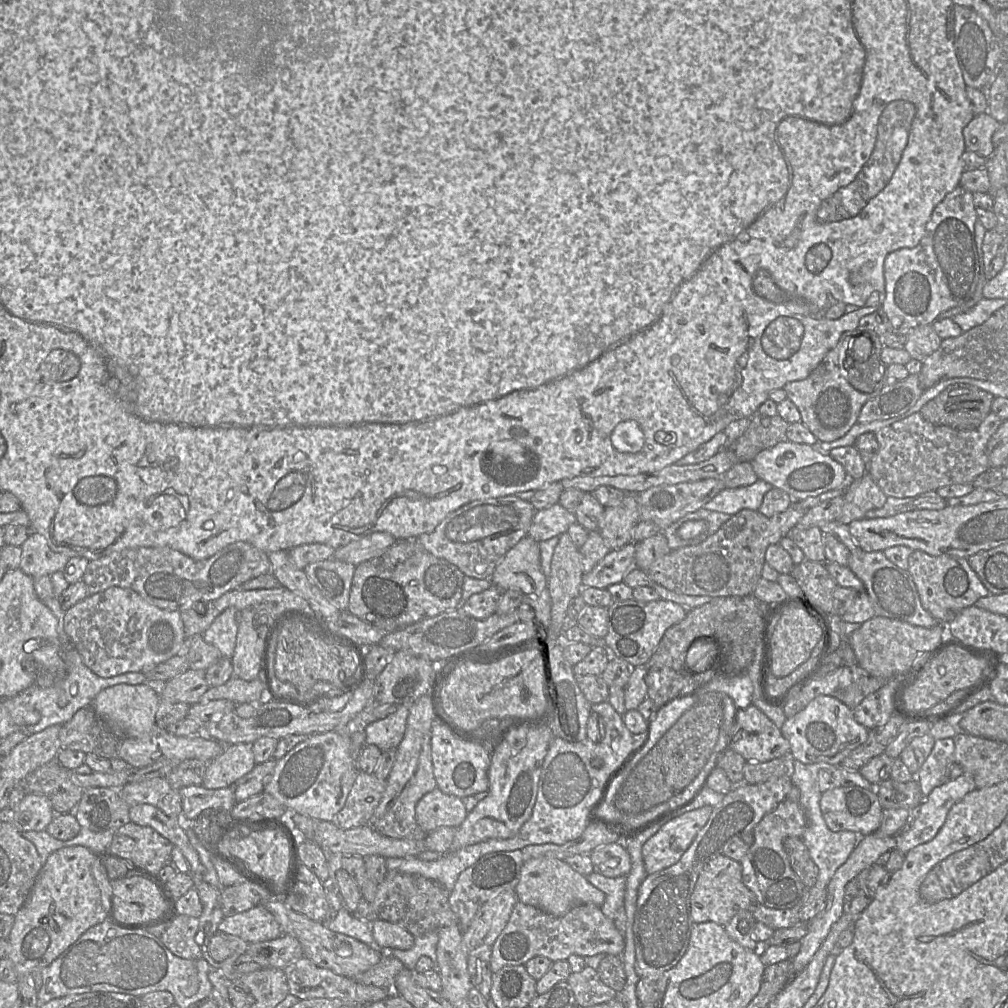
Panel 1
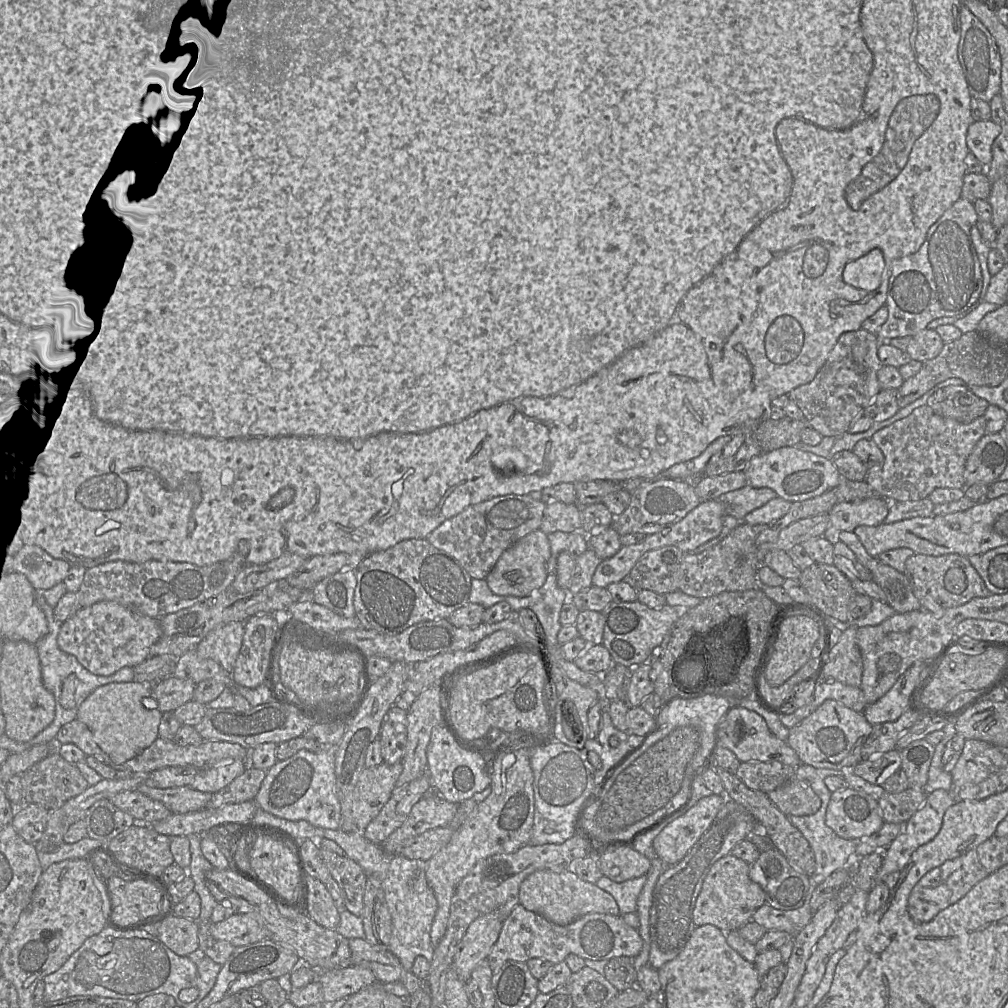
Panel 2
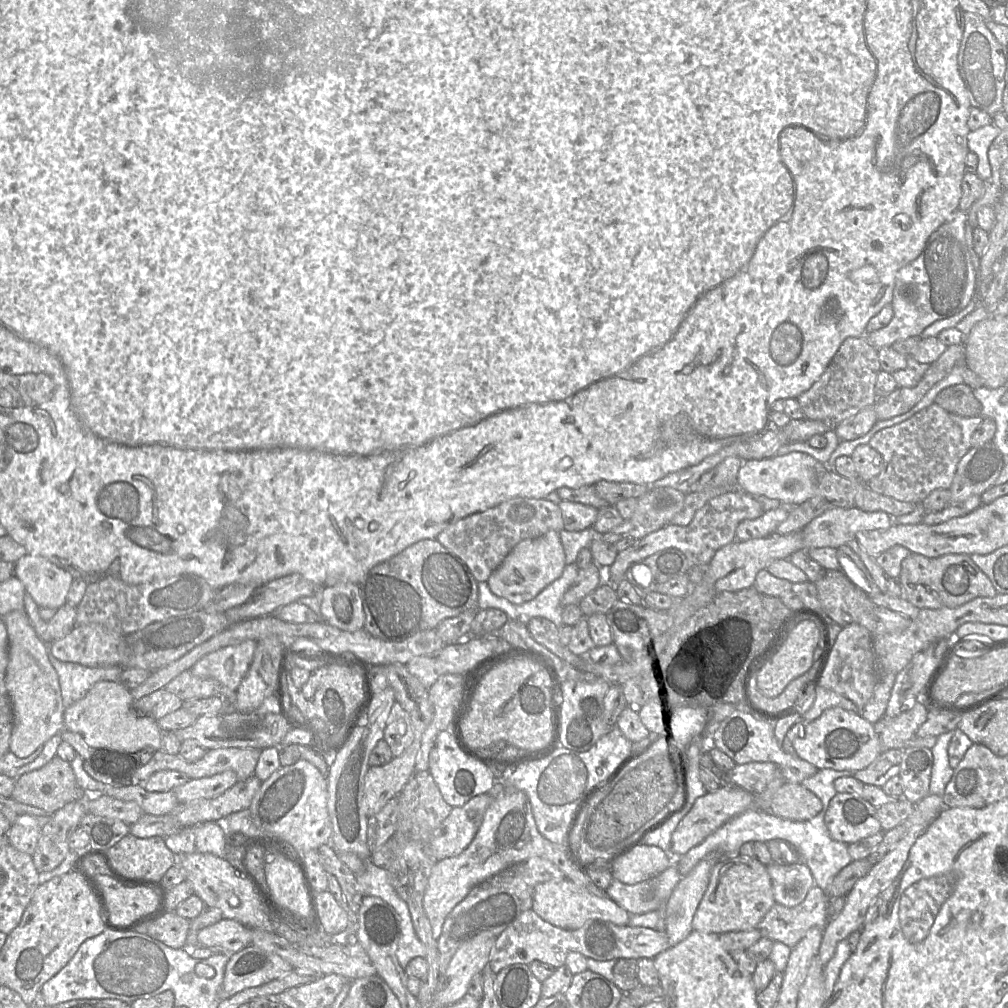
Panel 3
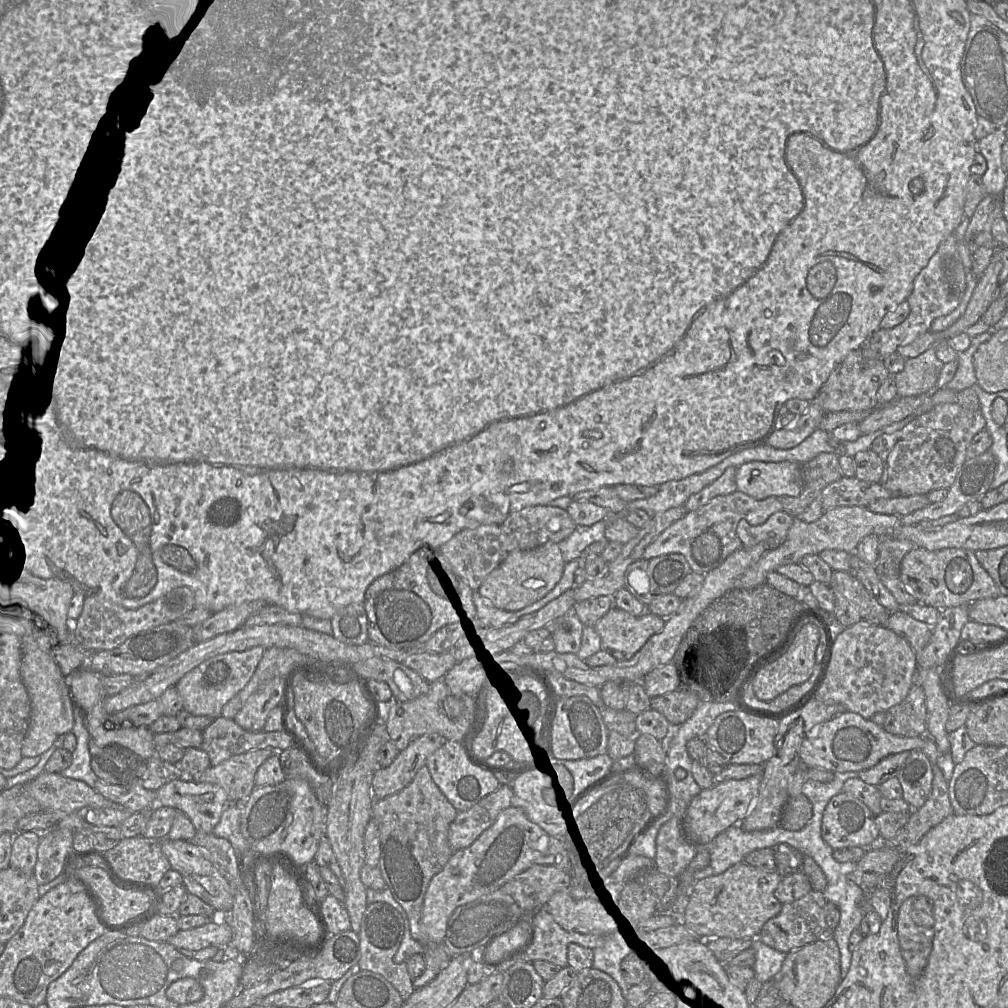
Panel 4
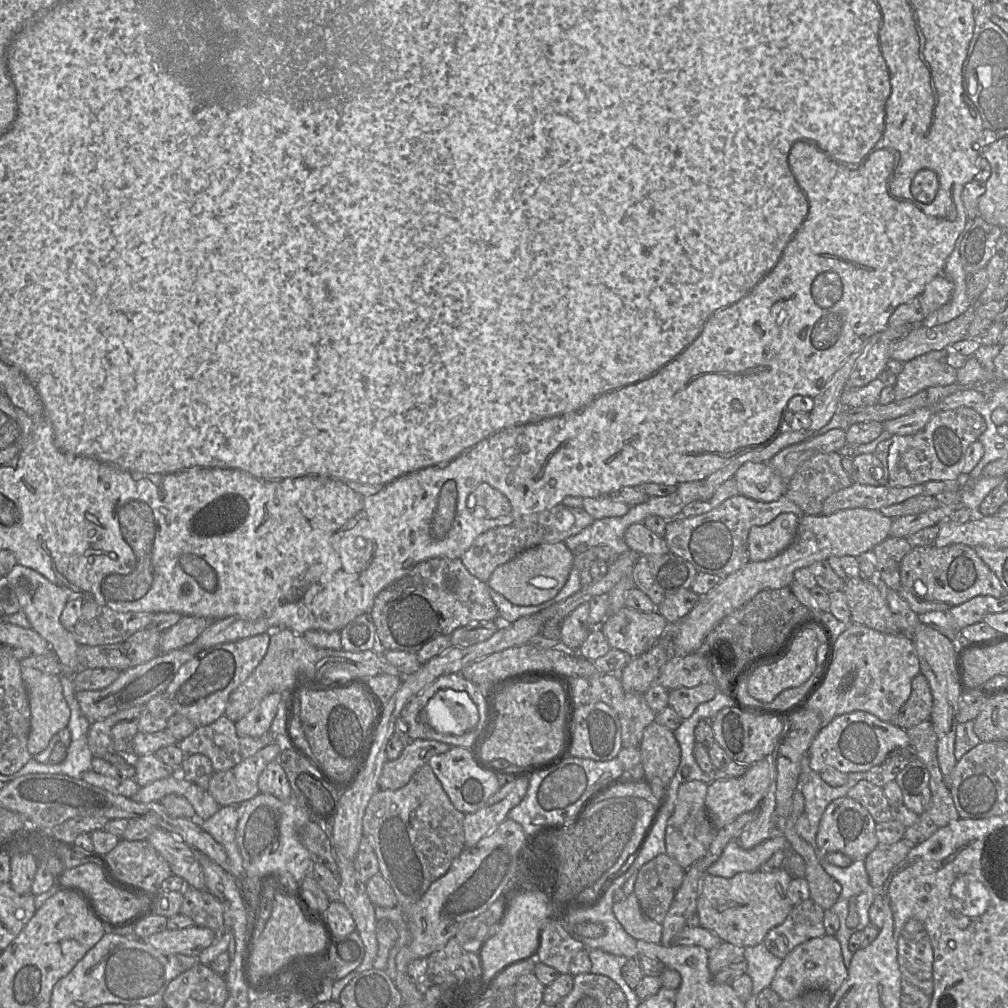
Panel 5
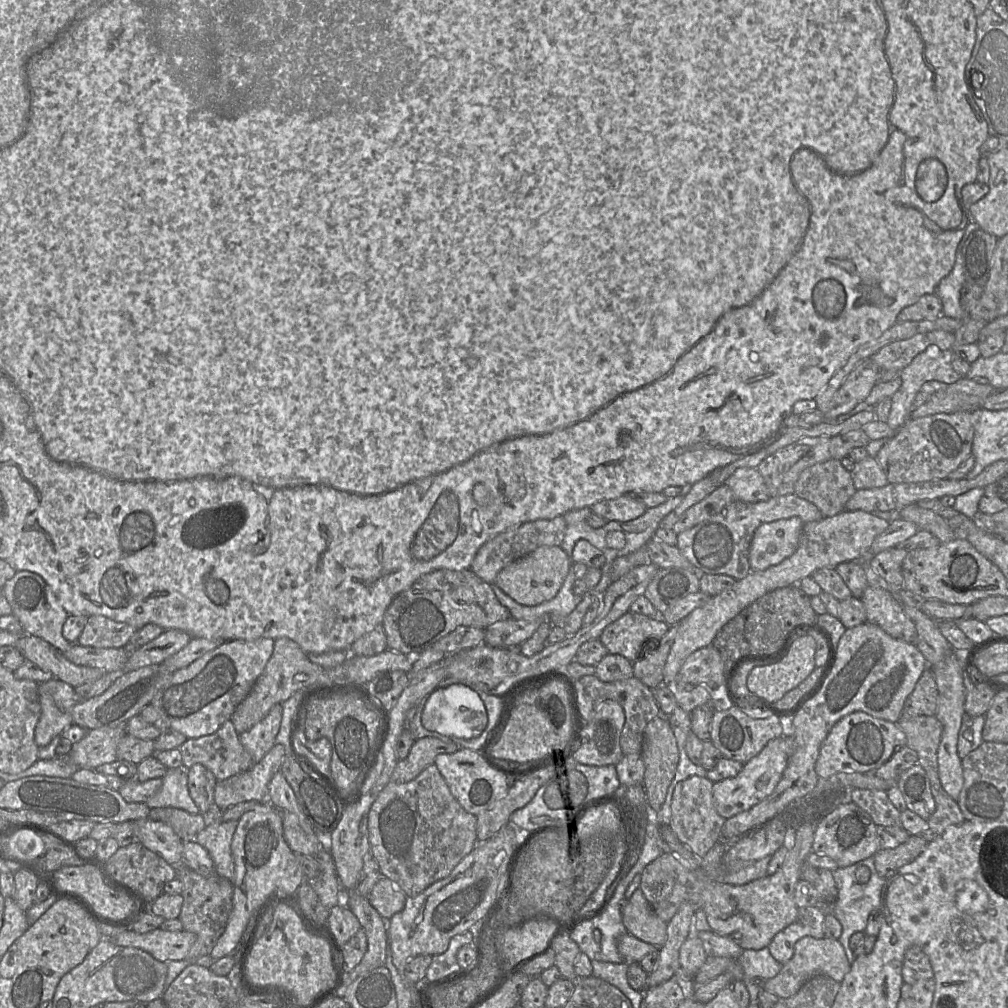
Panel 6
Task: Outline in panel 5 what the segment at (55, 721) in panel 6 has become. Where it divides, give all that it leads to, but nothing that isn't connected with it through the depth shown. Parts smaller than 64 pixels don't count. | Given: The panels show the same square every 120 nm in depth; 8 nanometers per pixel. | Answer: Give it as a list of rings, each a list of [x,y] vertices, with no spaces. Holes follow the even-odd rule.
[[[22,667],[21,675],[31,710],[31,725],[27,749],[32,757],[34,757],[46,749],[53,735],[67,727],[71,711],[63,694],[62,679],[60,676],[43,673],[31,667]]]

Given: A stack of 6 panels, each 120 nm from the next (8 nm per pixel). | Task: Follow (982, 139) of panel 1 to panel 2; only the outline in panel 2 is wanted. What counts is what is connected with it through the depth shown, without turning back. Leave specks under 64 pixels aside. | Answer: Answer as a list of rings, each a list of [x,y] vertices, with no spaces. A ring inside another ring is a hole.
[[[991,120],[973,122],[968,128],[966,144],[969,152],[987,168],[992,161],[992,143],[1000,134],[1000,126]]]

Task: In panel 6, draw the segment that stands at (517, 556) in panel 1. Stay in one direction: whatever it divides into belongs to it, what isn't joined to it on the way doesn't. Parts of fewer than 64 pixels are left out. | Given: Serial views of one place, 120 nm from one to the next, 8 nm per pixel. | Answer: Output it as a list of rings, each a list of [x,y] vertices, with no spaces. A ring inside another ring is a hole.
[[[542,546],[513,561],[497,575],[494,585],[517,603],[536,606],[554,598],[560,590],[572,565],[571,558],[560,546]]]

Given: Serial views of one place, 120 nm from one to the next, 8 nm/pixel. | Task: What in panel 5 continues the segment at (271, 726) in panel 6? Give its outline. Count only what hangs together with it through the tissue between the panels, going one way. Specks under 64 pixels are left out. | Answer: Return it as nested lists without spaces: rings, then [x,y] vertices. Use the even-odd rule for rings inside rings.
[[[271,693],[264,697],[257,706],[235,723],[237,734],[260,737],[269,732],[281,698],[281,693]]]

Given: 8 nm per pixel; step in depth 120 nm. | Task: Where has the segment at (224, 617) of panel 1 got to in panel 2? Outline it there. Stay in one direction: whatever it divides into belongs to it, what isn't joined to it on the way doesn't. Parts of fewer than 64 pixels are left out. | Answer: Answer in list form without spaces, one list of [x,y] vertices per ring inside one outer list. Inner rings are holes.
[[[230,622],[208,633],[196,646],[197,655],[212,659],[232,673],[244,635],[244,623]]]

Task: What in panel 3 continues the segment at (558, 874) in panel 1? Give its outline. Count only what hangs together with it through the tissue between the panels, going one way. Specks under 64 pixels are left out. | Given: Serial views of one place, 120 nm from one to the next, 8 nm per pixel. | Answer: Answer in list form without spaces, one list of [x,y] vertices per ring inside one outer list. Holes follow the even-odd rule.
[[[568,879],[538,884],[534,889],[532,910],[543,920],[567,930],[579,929],[590,919],[611,922],[618,926],[628,925],[630,922],[630,913],[610,897],[595,896]]]

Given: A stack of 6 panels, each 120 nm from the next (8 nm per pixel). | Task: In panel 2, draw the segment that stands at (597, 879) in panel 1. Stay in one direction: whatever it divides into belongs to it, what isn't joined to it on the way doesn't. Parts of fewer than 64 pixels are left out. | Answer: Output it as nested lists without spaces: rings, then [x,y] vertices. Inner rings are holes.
[[[603,875],[595,884],[614,897],[622,916],[637,911],[637,900],[643,890],[646,879],[647,876],[643,875],[624,882],[614,882]]]

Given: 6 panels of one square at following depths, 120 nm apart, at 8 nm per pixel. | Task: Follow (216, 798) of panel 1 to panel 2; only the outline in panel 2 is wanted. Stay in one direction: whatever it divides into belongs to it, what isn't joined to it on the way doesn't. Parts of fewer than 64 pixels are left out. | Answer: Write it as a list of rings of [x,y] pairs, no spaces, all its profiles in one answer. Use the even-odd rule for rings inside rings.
[[[142,783],[136,790],[153,800],[162,802],[174,814],[201,810],[212,797],[212,793],[193,789],[190,785],[159,789]]]

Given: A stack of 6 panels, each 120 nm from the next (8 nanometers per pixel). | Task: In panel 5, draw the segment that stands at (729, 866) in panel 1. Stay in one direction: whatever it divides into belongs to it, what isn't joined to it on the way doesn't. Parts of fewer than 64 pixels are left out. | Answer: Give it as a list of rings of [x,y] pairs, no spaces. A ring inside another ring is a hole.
[[[783,869],[774,872],[741,872],[731,878],[704,875],[697,899],[700,927],[714,932],[722,942],[749,947],[763,943],[770,929],[785,921],[793,904],[787,891],[792,877]]]

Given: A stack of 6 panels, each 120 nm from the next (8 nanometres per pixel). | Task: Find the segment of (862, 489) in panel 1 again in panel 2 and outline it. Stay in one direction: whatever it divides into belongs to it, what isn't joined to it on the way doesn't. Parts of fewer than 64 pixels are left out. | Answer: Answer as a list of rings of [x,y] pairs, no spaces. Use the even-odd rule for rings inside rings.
[[[881,496],[838,502],[829,511],[829,525],[823,536],[834,543],[841,531],[853,532],[858,526],[881,525],[889,512],[890,503]]]

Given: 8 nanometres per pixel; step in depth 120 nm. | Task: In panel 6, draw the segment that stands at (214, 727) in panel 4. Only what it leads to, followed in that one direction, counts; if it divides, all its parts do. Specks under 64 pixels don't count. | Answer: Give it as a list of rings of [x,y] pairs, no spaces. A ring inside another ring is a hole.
[[[230,720],[225,721],[213,734],[187,738],[179,750],[184,769],[202,764],[218,781],[243,773],[254,764]]]

